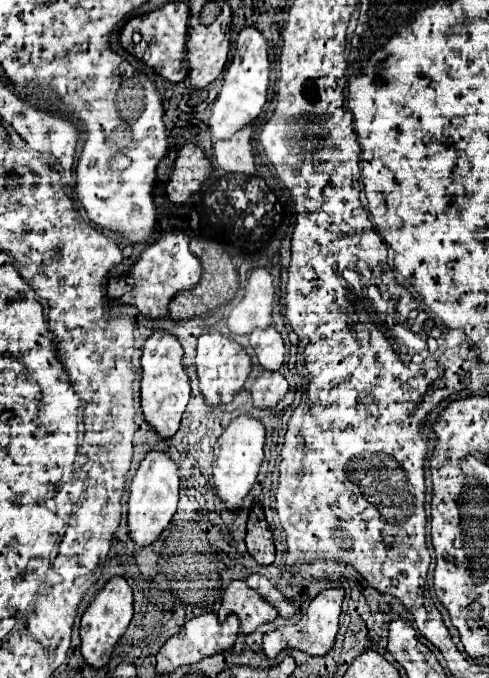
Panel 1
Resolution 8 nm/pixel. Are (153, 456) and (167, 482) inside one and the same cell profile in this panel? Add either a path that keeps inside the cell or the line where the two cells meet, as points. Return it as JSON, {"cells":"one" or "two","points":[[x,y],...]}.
{"cells":"one","points":[[160,467]]}

